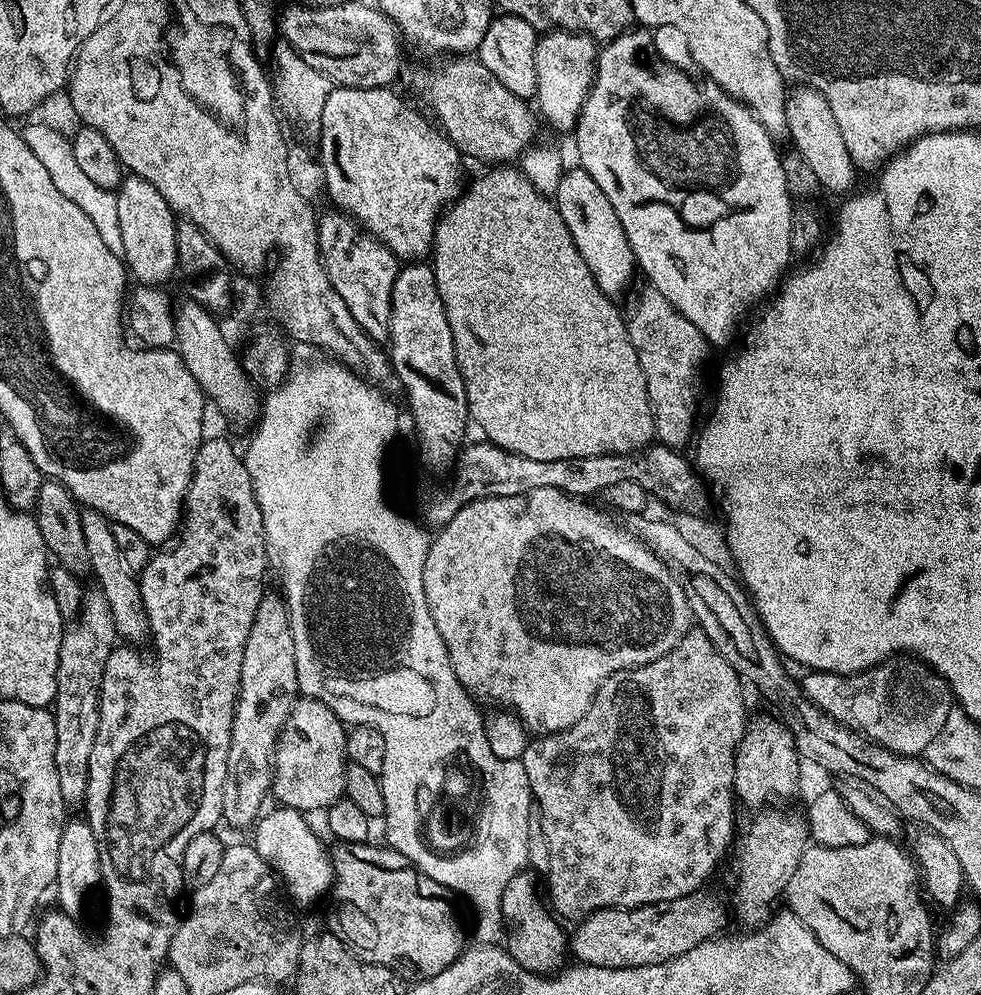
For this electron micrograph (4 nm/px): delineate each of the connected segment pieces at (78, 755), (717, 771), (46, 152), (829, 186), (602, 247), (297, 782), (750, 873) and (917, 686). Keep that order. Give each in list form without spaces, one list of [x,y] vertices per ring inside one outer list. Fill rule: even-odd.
[[[98,590],[85,591],[79,615],[64,629],[56,675],[54,766],[58,770],[58,786],[62,786],[62,798],[68,806],[79,805],[86,794],[90,753],[94,750],[100,721],[100,683],[106,670],[106,658],[117,644],[110,602],[106,602]]]
[[[693,627],[680,639],[662,658],[658,658],[649,664],[643,664],[637,668],[627,668],[624,672],[615,672],[610,678],[606,678],[600,683],[600,688],[594,694],[594,698],[590,702],[590,706],[586,710],[586,714],[582,714],[582,718],[578,718],[578,722],[574,722],[572,726],[561,732],[552,732],[548,736],[536,736],[529,739],[526,750],[522,757],[524,769],[526,770],[526,778],[530,778],[530,790],[534,801],[535,811],[538,813],[538,819],[542,826],[542,834],[545,835],[546,845],[549,846],[550,866],[546,873],[548,879],[548,896],[550,908],[557,917],[563,918],[565,921],[579,922],[585,916],[589,916],[591,912],[597,912],[600,908],[636,908],[640,904],[657,904],[659,900],[673,900],[679,896],[688,896],[692,892],[697,891],[701,887],[700,884],[716,867],[720,864],[720,859],[728,852],[728,843],[732,840],[732,834],[736,828],[734,820],[734,810],[738,807],[738,801],[734,795],[732,783],[734,782],[734,770],[736,769],[736,747],[740,745],[746,731],[746,720],[744,724],[744,696],[740,693],[740,684],[742,685],[742,677],[739,672],[734,670],[734,666],[730,666],[730,662],[726,662],[726,658],[714,646],[714,642],[710,642],[710,638],[699,628]]]
[[[28,124],[22,128],[22,135],[26,146],[30,146],[31,152],[34,153],[34,158],[38,158],[38,162],[42,162],[42,167],[50,173],[50,182],[54,182],[54,186],[58,186],[58,190],[66,194],[66,198],[70,198],[70,202],[74,202],[74,206],[78,206],[78,210],[82,210],[82,214],[90,218],[90,222],[94,222],[102,242],[110,246],[114,255],[123,257],[122,230],[118,223],[115,191],[90,182],[89,176],[79,168],[78,161],[74,158],[71,139],[67,135],[63,136],[58,129],[51,128],[48,124]]]
[[[796,86],[786,98],[787,139],[792,139],[791,147],[802,154],[802,162],[808,163],[810,171],[818,177],[821,189],[827,192],[853,191],[858,169],[850,158],[850,150],[846,150],[846,141],[842,138],[842,130],[838,130],[838,122],[834,118],[834,110],[830,110],[830,102],[817,88]]]
[[[573,166],[565,169],[561,176],[554,203],[599,288],[606,295],[617,296],[627,286],[633,272],[635,274],[636,263],[618,214],[615,214],[606,194],[584,168]]]
[[[297,699],[272,756],[272,790],[279,803],[303,814],[323,813],[344,796],[346,724],[322,702]]]
[[[764,812],[752,820],[744,841],[740,844],[740,873],[736,876],[736,893],[730,896],[734,920],[751,930],[773,915],[772,903],[783,897],[788,883],[802,862],[802,854],[809,847],[808,821],[796,812]]]
[[[887,663],[876,664],[873,668],[865,668],[862,672],[853,672],[850,676],[837,676],[835,672],[813,672],[802,683],[802,692],[816,707],[827,716],[833,716],[839,724],[844,724],[853,732],[881,744],[886,750],[895,752],[897,756],[919,757],[927,746],[938,735],[949,711],[954,707],[954,697],[947,684],[935,674],[929,676],[896,676]]]

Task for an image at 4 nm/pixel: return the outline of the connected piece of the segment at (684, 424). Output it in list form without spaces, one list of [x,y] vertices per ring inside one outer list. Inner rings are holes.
[[[644,286],[637,294],[632,309],[626,312],[626,323],[630,342],[638,354],[638,366],[642,366],[646,378],[646,394],[656,427],[655,439],[679,449],[680,444],[693,439],[698,424],[696,399],[700,396],[700,371],[710,351],[709,342],[690,318],[682,318],[682,314],[651,286]]]

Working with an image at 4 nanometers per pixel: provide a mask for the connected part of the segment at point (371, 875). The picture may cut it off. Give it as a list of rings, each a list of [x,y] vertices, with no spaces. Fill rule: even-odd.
[[[375,842],[366,844],[335,845],[330,855],[332,872],[335,879],[330,889],[332,905],[328,908],[327,931],[340,937],[360,959],[368,964],[381,964],[393,970],[413,968],[417,977],[430,978],[446,966],[450,966],[465,951],[464,928],[456,917],[456,908],[449,899],[450,893],[438,882],[408,863],[402,854],[393,848],[381,846]]]

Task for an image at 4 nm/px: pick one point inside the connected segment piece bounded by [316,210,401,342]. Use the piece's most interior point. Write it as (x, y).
(363, 270)

